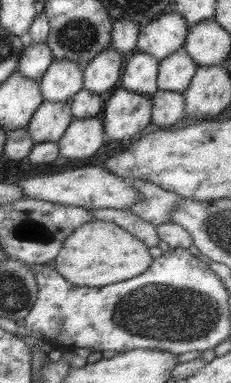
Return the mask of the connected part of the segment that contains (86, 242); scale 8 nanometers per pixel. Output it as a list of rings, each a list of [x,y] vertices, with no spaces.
[[[92,219],[79,225],[66,237],[52,261],[52,266],[72,285],[97,288],[136,277],[145,271],[152,260],[147,245],[125,229],[113,222]]]

